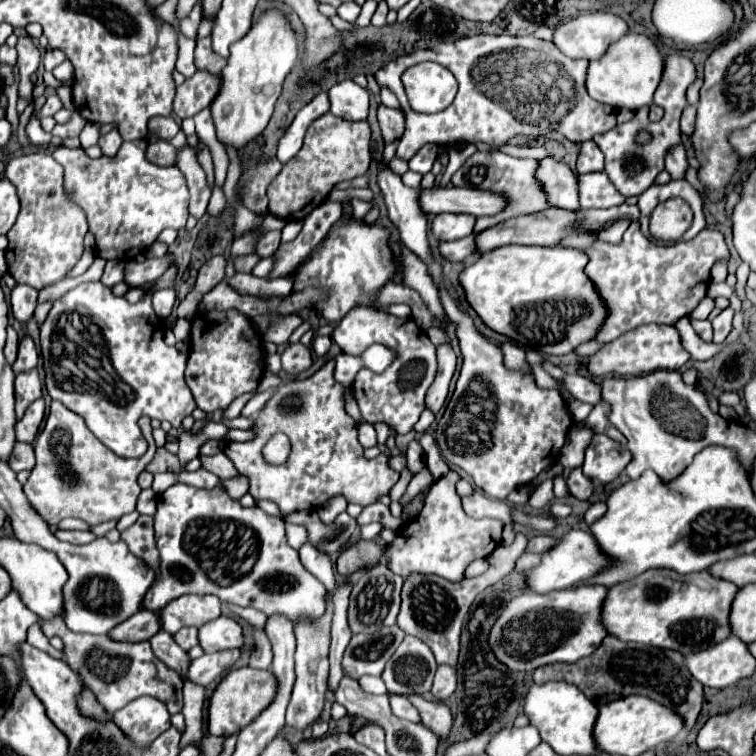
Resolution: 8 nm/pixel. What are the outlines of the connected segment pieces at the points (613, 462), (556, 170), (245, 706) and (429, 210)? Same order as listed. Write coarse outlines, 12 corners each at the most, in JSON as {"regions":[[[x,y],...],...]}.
{"regions":[[[593,435],[581,469],[589,479],[611,483],[629,461],[607,435]],[[541,159],[537,179],[549,201],[579,211],[577,173],[557,161]],[[231,669],[209,697],[209,735],[235,735],[277,691],[271,671]],[[419,189],[427,215],[495,215],[505,199],[479,189]]]}

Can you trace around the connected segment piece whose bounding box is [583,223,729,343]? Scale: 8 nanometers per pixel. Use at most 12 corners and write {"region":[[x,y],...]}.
{"region":[[637,223],[583,249],[607,309],[593,341],[675,325],[707,295],[725,239],[655,245]]}

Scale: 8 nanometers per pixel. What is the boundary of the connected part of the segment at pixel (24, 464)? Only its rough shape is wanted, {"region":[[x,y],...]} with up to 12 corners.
{"region":[[17,443],[9,467],[31,471],[35,451],[31,443]]}

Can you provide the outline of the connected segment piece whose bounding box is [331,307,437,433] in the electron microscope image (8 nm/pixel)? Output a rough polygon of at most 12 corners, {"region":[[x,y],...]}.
{"region":[[357,307],[331,337],[349,355],[395,351],[353,397],[367,423],[409,433],[437,373],[435,345],[411,317]]}

